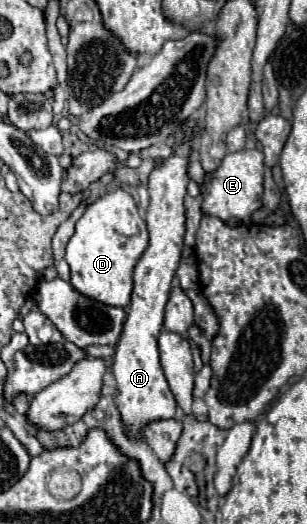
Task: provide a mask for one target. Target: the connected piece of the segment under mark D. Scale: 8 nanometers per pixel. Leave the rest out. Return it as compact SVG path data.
M113 190L87 206L67 244L65 260L71 266L71 284L77 292L101 304L127 308L133 292L133 268L149 244L145 220L125 190Z

